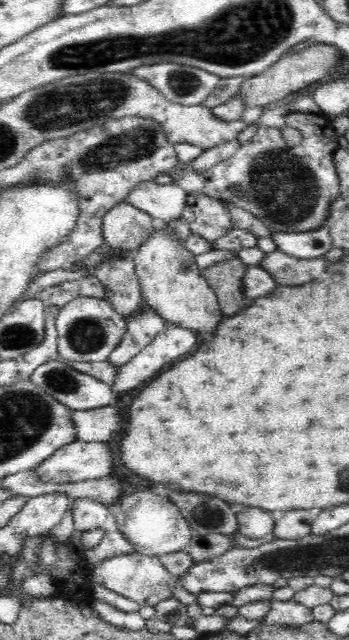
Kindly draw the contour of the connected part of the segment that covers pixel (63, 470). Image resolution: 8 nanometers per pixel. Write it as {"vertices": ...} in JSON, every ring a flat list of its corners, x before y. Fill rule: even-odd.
{"vertices":[[74,441,62,446,31,471,40,483,79,483,103,479,113,469,113,453,105,442]]}

